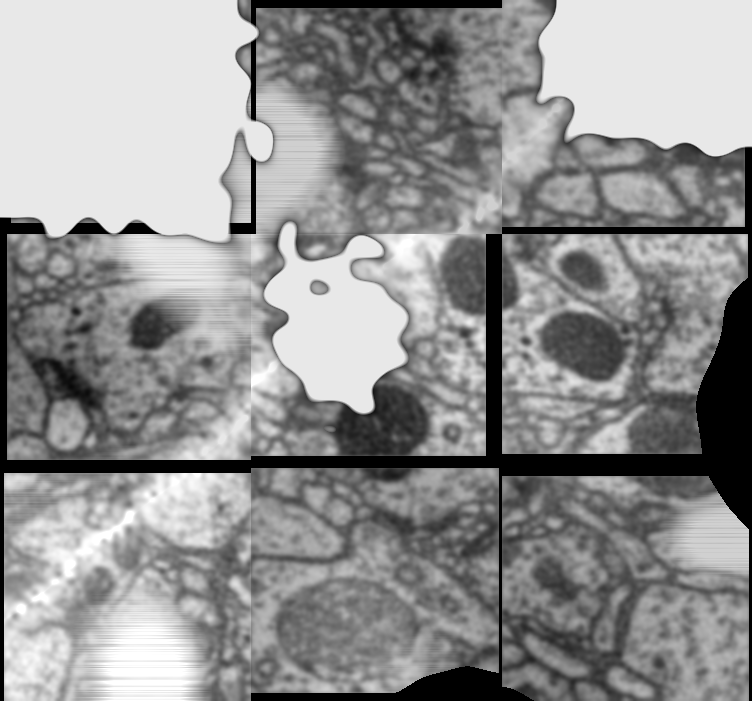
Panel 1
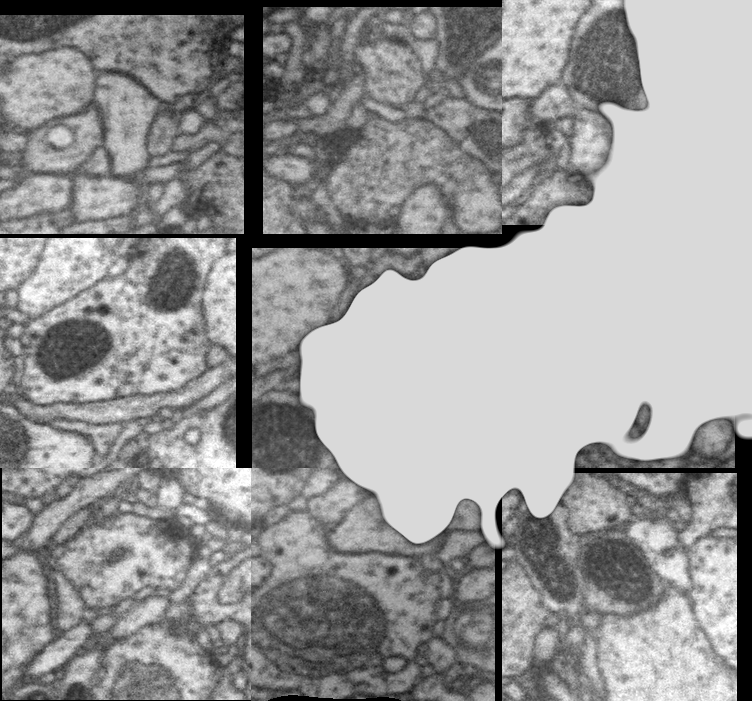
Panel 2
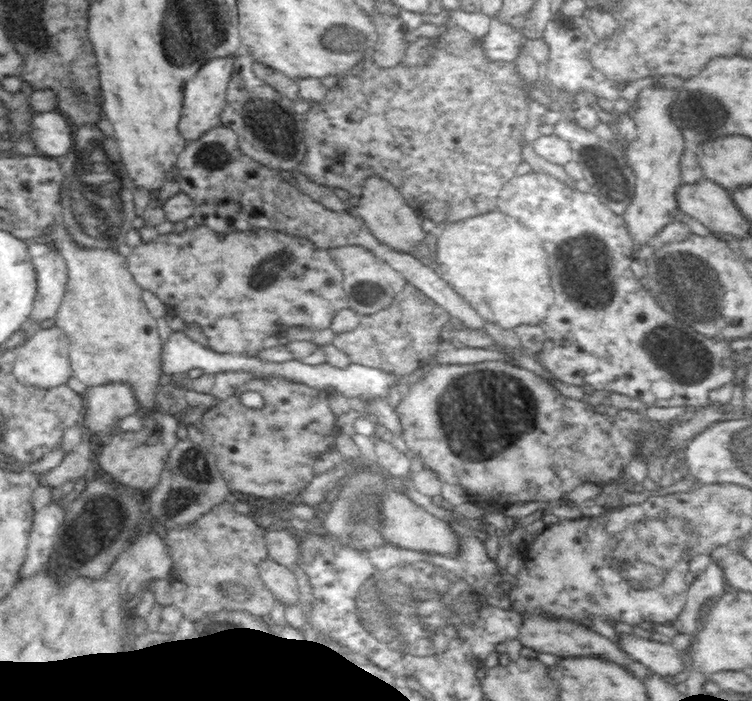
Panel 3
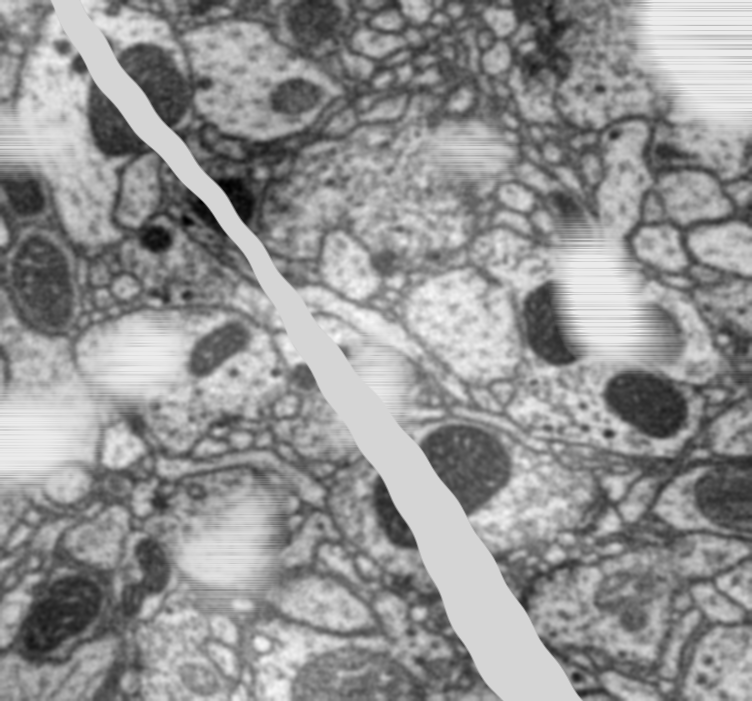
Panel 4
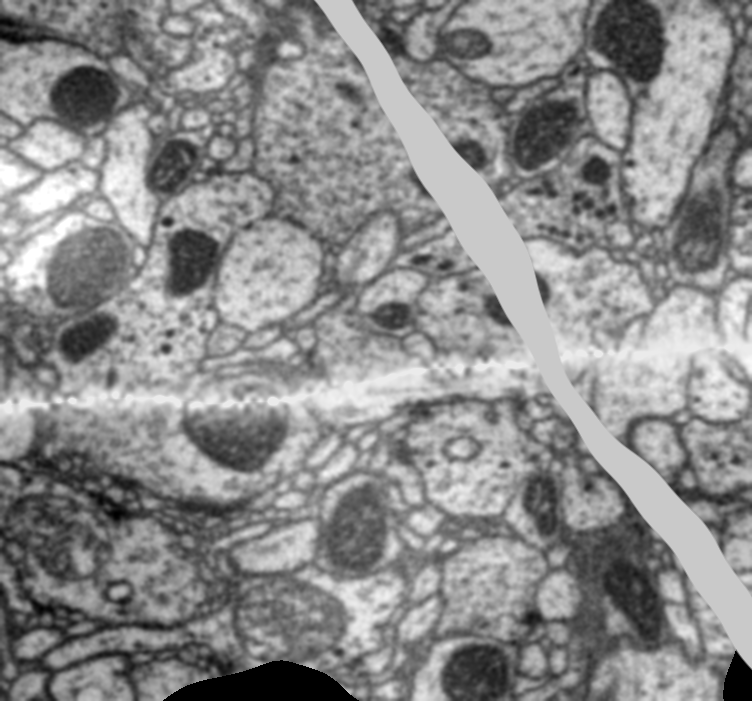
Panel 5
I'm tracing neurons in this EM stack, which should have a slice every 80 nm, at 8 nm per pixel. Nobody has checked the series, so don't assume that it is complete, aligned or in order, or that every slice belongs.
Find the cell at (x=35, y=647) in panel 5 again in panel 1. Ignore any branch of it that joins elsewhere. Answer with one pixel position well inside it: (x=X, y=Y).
(x=560, y=659)

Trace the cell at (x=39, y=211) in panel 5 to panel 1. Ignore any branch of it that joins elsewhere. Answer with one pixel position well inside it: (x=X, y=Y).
(x=569, y=193)

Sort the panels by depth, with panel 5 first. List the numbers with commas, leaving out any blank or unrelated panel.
5, 3, 4, 1, 2

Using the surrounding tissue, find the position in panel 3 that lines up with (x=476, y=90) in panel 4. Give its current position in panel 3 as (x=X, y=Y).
(x=506, y=46)

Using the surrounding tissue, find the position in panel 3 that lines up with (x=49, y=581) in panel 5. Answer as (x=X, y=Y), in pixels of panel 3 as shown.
(x=661, y=596)

